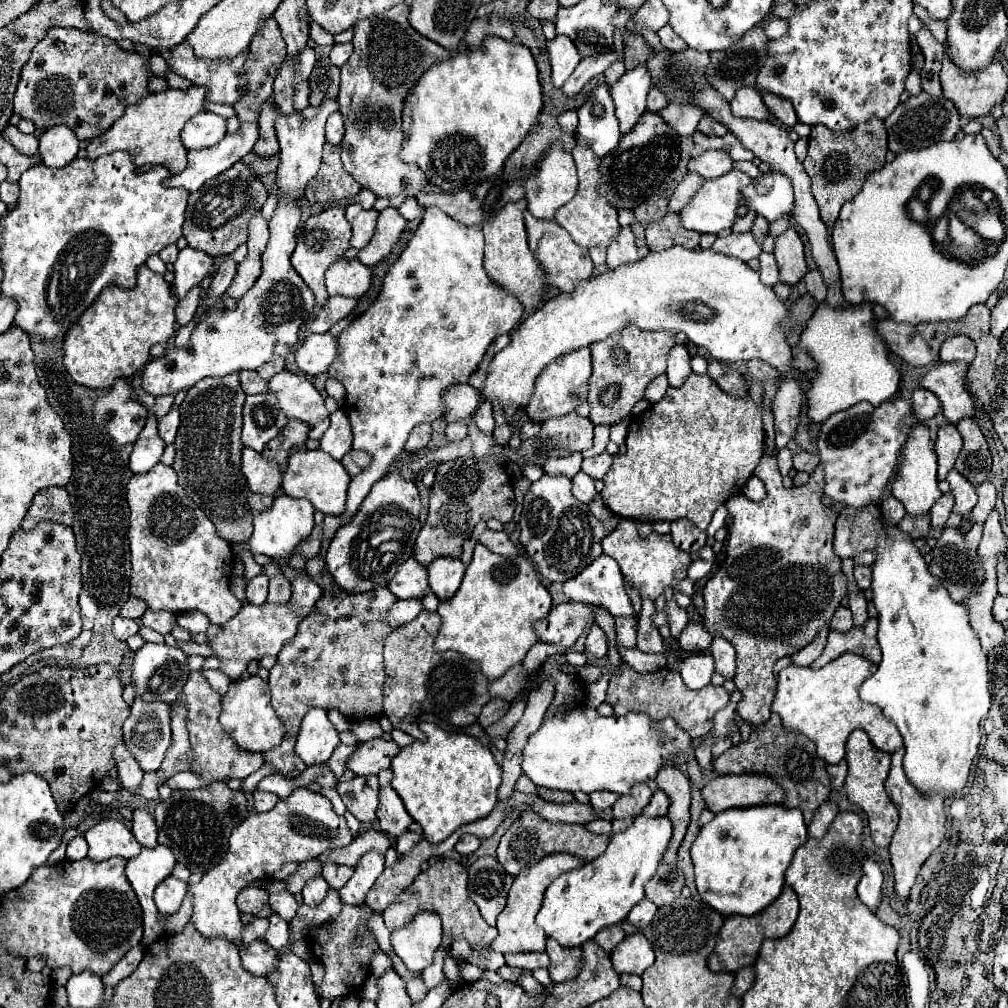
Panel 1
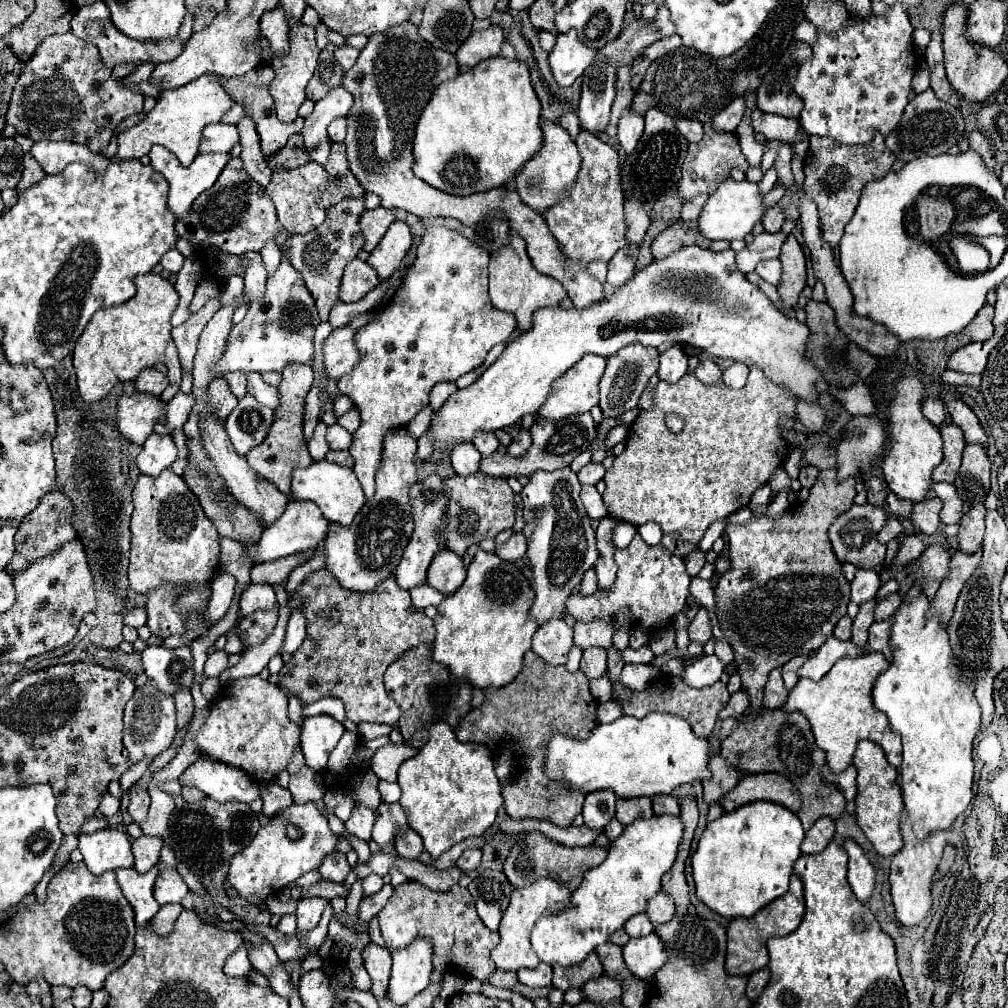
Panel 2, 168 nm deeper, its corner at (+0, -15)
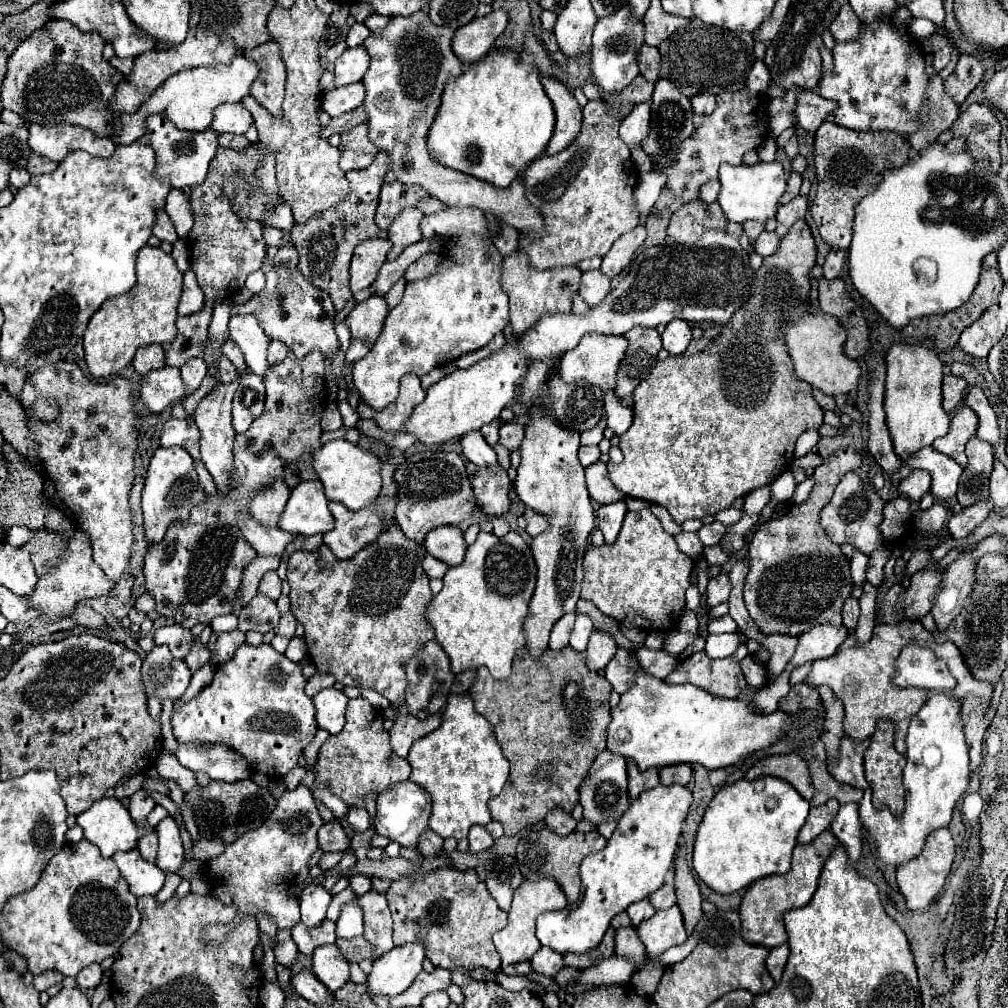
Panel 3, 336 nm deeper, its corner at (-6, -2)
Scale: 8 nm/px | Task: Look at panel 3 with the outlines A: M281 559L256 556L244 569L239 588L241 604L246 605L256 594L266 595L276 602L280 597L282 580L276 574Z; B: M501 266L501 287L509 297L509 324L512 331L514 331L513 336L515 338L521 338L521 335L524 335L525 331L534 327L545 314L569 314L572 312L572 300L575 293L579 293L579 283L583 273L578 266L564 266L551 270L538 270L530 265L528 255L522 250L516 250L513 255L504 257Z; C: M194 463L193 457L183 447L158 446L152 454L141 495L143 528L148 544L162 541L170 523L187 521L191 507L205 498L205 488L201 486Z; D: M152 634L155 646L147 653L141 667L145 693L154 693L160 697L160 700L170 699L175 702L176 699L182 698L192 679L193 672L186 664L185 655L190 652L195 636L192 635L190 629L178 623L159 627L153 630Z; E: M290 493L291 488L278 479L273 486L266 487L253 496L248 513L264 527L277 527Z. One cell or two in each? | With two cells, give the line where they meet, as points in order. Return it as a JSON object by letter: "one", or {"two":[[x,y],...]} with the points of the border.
{"A":{"two":[[275,571],[270,570],[258,581],[258,592]]},"B":"one","C":"one","D":{"two":[[155,646],[166,645],[176,658],[184,660]]},"E":"one"}

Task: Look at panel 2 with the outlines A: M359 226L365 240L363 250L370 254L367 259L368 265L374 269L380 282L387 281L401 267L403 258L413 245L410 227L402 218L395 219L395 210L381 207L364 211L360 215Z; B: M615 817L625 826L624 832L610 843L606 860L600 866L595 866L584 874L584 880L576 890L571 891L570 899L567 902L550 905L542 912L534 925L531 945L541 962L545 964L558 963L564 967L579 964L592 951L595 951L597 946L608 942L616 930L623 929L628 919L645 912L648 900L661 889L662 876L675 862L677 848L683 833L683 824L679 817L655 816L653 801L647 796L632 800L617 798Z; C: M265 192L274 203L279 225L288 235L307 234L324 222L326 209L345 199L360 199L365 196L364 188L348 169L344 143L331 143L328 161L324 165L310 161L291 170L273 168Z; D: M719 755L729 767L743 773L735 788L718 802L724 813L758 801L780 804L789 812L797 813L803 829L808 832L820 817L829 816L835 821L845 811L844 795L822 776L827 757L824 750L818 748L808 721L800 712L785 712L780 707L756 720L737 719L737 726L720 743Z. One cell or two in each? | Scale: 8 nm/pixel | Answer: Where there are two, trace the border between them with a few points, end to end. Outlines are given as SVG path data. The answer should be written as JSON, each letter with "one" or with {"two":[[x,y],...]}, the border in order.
{"A":{"two":[[395,219],[382,236],[369,253]]},"B":{"two":[[654,816],[635,819],[625,827]]},"C":{"two":[[323,165],[322,167],[327,173],[327,184],[316,198],[316,203],[325,210]]},"D":{"two":[[743,775],[756,772],[780,772],[800,798],[800,806],[797,813]]}}

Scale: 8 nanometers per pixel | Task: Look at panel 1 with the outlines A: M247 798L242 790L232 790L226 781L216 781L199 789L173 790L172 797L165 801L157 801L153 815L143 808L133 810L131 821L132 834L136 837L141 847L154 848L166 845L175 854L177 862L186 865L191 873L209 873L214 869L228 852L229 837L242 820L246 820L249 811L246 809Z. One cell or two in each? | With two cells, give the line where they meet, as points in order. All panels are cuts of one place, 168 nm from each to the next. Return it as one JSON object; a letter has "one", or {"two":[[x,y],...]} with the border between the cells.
{"A":{"two":[[153,815],[152,817],[157,829],[156,841],[159,844]]}}

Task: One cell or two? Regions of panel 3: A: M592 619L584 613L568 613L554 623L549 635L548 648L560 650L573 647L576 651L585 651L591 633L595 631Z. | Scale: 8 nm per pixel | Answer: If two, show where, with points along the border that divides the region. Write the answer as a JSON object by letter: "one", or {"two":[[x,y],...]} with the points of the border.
{"A":{"two":[[577,613],[569,634],[569,645]]}}

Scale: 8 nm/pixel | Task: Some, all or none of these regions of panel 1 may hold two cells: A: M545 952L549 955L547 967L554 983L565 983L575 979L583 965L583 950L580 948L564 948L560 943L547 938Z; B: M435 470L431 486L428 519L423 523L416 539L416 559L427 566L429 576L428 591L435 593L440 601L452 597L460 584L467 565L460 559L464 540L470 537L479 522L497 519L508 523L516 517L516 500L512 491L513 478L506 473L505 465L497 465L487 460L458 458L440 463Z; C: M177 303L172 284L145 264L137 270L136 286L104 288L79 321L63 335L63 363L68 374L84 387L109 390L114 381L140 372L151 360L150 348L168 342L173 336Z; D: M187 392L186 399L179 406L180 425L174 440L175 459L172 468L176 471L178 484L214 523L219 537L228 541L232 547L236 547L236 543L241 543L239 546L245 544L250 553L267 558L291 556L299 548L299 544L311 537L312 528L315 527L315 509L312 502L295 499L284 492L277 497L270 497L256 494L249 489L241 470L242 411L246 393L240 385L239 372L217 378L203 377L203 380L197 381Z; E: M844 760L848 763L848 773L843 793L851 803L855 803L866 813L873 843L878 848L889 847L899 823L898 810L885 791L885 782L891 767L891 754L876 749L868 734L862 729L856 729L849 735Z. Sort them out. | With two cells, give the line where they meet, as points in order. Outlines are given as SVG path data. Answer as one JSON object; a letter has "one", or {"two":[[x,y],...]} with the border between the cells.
{"A":"one","B":{"two":[[459,558],[449,555],[438,556],[426,565]]},"C":"one","D":{"two":[[275,497],[270,506],[253,517],[252,532],[245,543]]},"E":"one"}

